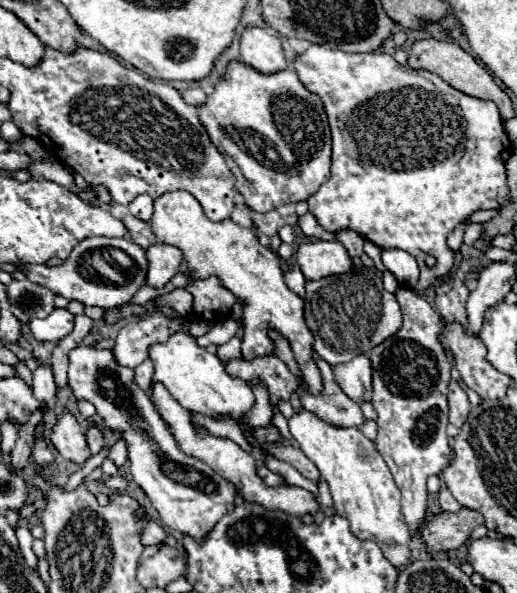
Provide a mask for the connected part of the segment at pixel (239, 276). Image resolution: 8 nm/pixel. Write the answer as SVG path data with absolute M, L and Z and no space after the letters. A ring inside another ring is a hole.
M182 190L168 192L154 200L154 216L150 220L150 226L160 242L178 246L182 250L188 272L194 280L206 280L208 276L216 276L222 288L228 288L234 298L244 304L244 316L240 326L244 328L242 356L246 360L274 354L274 340L270 338L270 332L280 332L290 342L296 364L302 372L302 376L298 378L300 386L304 386L314 395L322 392L320 370L314 362L312 332L304 322L304 300L284 284L278 254L260 244L252 228L242 228L234 222L208 220L198 200Z

